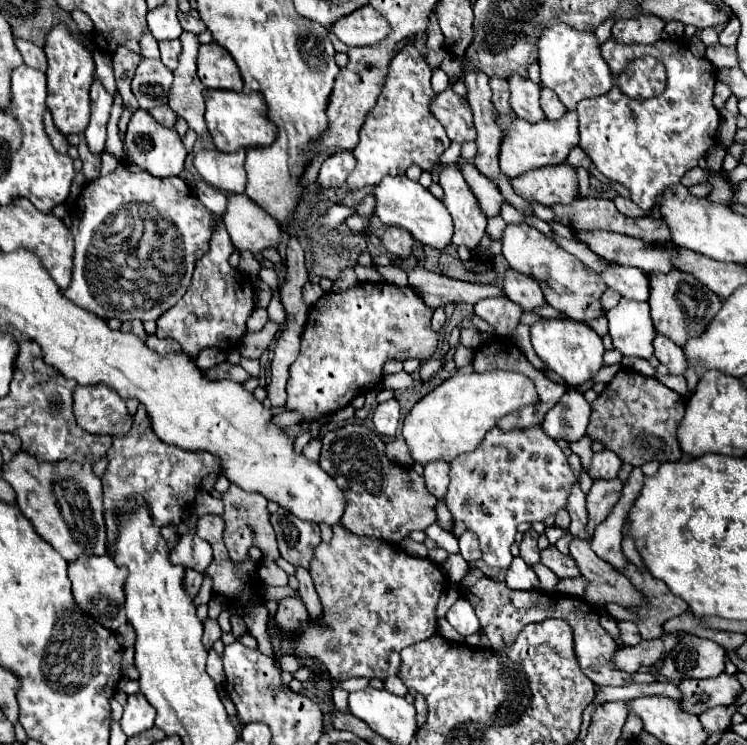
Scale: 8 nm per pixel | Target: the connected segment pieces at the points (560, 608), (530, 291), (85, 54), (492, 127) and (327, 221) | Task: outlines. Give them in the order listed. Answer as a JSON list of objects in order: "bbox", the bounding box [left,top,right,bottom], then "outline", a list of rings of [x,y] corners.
[{"bbox":[459,565,633,687],"outline":[[[475,565],[469,569],[465,579],[461,579],[459,593],[461,593],[461,597],[465,597],[475,607],[481,629],[487,635],[487,639],[495,651],[499,651],[505,645],[511,645],[515,641],[515,637],[519,635],[519,631],[527,623],[557,617],[557,619],[563,619],[571,625],[573,635],[575,635],[575,653],[577,653],[579,665],[581,665],[583,673],[595,685],[603,687],[603,685],[627,685],[627,683],[631,683],[633,675],[625,675],[625,671],[617,671],[617,667],[613,667],[613,655],[617,653],[619,645],[599,625],[599,615],[583,599],[567,597],[561,593],[545,593],[545,591],[513,591],[505,583],[487,579],[485,573]]]},{"bbox":[503,269,545,311],"outline":[[[513,269],[505,271],[503,291],[513,303],[523,307],[525,311],[531,311],[535,307],[545,305],[545,299],[543,299],[539,283],[533,281],[531,277],[519,273],[519,271],[513,271]]]},{"bbox":[45,23,93,137],"outline":[[[59,23],[47,37],[45,53],[49,59],[47,69],[47,107],[53,115],[53,123],[57,131],[65,137],[69,135],[81,135],[89,123],[89,111],[91,111],[91,99],[89,89],[93,83],[93,57],[91,53],[81,45],[79,35],[71,35],[63,23]]]},{"bbox":[463,71,535,215],"outline":[[[473,71],[473,73],[467,73],[467,75],[465,75],[465,81],[463,81],[463,83],[467,85],[467,91],[469,91],[469,105],[471,105],[471,109],[473,109],[475,129],[477,129],[477,139],[475,139],[475,143],[477,143],[477,155],[473,157],[473,165],[475,165],[485,177],[489,177],[489,179],[493,179],[493,181],[497,183],[499,191],[503,193],[503,197],[505,197],[505,201],[507,201],[509,205],[513,205],[513,207],[515,207],[517,211],[521,211],[521,213],[535,215],[533,209],[527,205],[527,201],[513,193],[509,181],[503,177],[503,173],[501,173],[501,169],[499,169],[499,145],[501,145],[503,135],[501,135],[501,127],[497,127],[497,111],[495,111],[493,101],[491,101],[489,77],[485,77],[485,73],[481,73],[481,71]]]},{"bbox":[321,205,355,229],"outline":[[[333,205],[329,209],[329,215],[321,219],[321,225],[329,227],[329,229],[337,229],[349,215],[355,215],[355,209],[347,207],[347,205]]]}]

